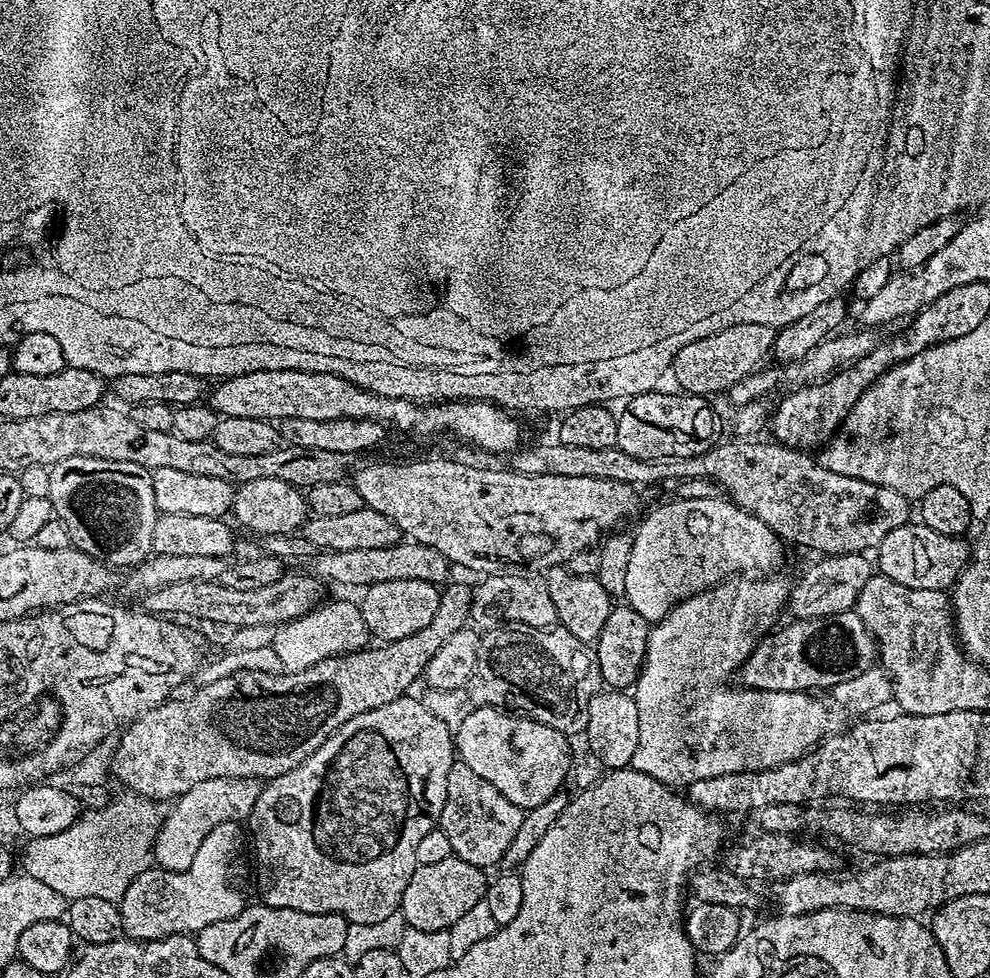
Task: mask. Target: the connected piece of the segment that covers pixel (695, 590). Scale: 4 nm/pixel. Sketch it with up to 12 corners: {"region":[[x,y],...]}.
{"region":[[675,498],[632,536],[623,599],[658,621],[785,548],[730,500]]}

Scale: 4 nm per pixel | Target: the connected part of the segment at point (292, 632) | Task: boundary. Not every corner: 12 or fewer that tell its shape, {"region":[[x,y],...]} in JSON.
{"region":[[355,601],[277,627],[285,671],[357,652],[372,635]]}

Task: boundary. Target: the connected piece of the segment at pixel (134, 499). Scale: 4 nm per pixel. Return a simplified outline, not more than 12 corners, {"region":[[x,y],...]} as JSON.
{"region":[[85,456],[51,465],[72,547],[124,570],[153,555],[152,473]]}

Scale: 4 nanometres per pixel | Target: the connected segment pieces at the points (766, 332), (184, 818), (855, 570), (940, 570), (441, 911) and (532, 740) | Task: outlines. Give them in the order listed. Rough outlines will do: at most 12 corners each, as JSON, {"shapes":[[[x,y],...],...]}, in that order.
{"shapes":[[[726,326],[672,356],[681,393],[712,398],[761,367],[776,329]],[[210,778],[171,805],[155,863],[181,872],[222,822],[247,821],[261,781]],[[863,553],[824,556],[789,589],[813,620],[853,609],[874,573]],[[922,523],[890,530],[880,574],[918,590],[948,590],[969,555],[959,536]],[[454,855],[419,866],[402,894],[410,928],[449,930],[484,899],[485,869]],[[491,706],[454,731],[459,763],[525,810],[572,768],[563,732]]]}

